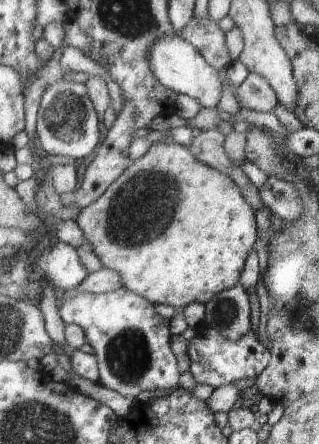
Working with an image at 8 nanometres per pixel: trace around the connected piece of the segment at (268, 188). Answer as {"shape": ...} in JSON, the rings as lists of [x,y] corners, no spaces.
{"shape":[[[268,176],[259,187],[259,196],[265,207],[281,220],[299,220],[303,214],[301,198],[290,182]]]}

